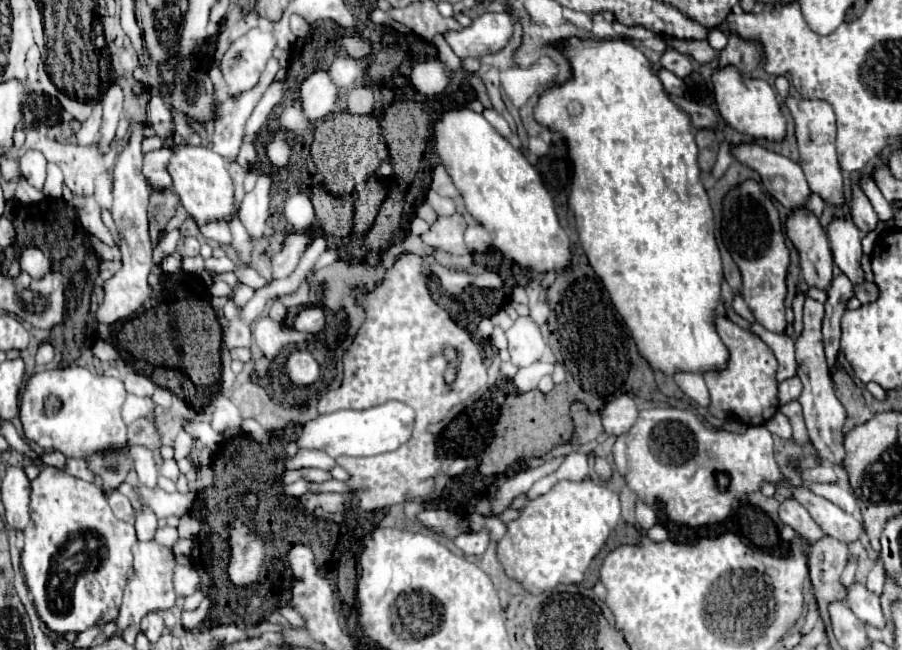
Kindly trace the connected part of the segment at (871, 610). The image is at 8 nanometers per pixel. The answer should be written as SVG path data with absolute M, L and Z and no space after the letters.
M855 583L847 589L847 605L849 609L863 621L869 623L877 629L885 627L885 615L881 611L881 603L879 597L875 593L871 593L867 587L863 587L861 583Z

